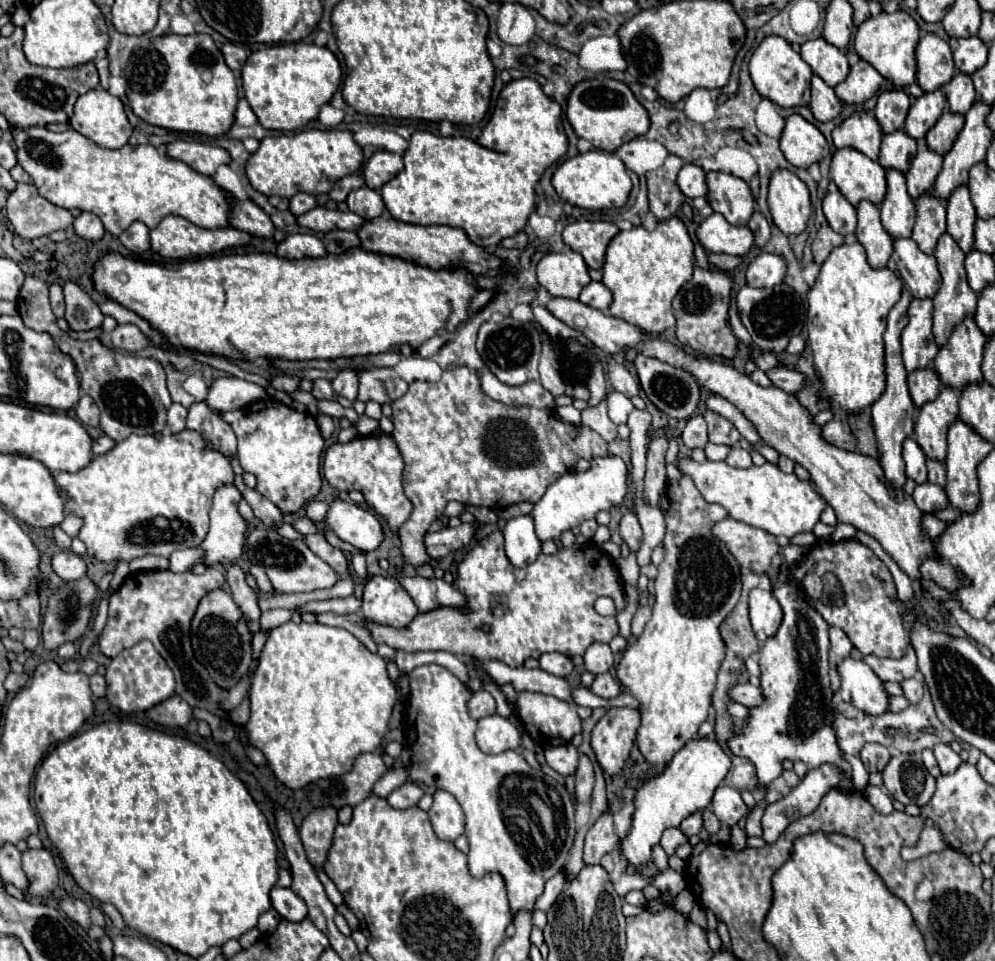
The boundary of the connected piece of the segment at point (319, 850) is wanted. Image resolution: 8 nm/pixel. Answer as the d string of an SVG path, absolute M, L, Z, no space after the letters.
M331 805L315 807L301 825L301 841L305 845L305 853L309 861L317 867L323 865L327 857L327 849L333 839L333 831L337 825L337 809Z

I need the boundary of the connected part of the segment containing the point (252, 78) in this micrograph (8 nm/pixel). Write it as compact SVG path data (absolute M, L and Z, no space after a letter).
M307 43L269 45L249 55L243 71L243 91L253 113L265 129L293 131L317 119L321 105L329 103L341 83L341 67L327 47Z

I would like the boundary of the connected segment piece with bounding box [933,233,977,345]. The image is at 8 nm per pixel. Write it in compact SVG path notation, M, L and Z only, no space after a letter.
M943 233L937 241L937 249L935 249L935 257L939 263L939 271L941 271L941 287L937 291L937 295L933 297L933 305L935 305L935 317L933 317L933 333L939 345L945 345L947 337L951 335L951 329L963 321L965 315L973 315L975 313L975 305L977 305L977 293L967 285L967 277L965 277L965 269L963 269L963 259L965 253L961 251L961 247L955 243L955 239L949 233Z

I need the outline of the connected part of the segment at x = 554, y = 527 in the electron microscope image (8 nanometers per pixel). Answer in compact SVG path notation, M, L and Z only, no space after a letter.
M617 455L593 457L589 471L569 471L559 481L549 485L545 497L535 503L531 517L535 519L535 533L541 541L559 539L559 535L567 529L577 527L585 519L593 519L597 511L609 511L619 505L627 493L627 465Z

